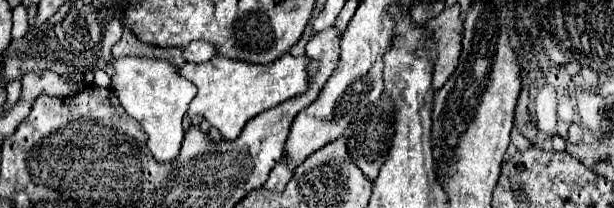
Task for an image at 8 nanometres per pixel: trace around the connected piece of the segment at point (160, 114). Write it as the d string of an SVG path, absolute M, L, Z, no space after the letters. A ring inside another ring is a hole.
M114 58L114 74L110 88L120 98L128 116L136 118L148 134L148 148L158 162L172 162L182 146L184 128L182 118L196 96L196 86L178 74L178 68L168 60L156 58Z

